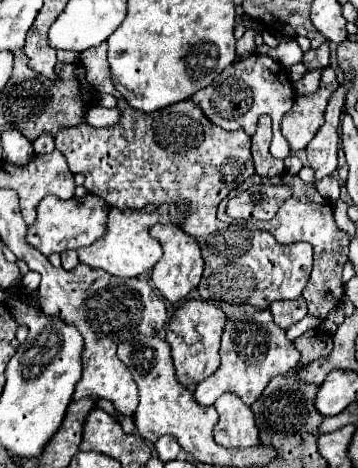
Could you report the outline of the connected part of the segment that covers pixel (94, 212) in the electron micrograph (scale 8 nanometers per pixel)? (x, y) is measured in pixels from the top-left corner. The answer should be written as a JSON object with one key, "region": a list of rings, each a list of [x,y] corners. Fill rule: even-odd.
{"region":[[[86,194],[84,198],[70,198],[70,200],[60,200],[58,196],[46,196],[38,204],[38,220],[34,226],[28,228],[26,240],[44,256],[50,256],[52,252],[60,254],[64,250],[90,246],[108,232],[106,218],[108,218],[108,208],[104,200],[98,200],[98,196]]]}

